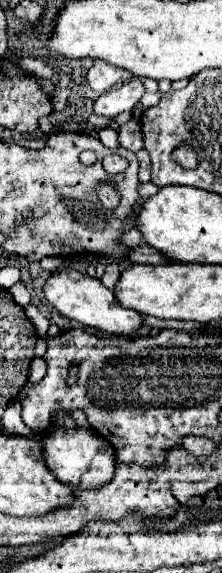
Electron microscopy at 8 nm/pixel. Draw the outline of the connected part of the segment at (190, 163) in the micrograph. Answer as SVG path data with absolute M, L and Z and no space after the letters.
M178 144L172 152L172 160L176 160L182 168L196 168L198 166L198 154L194 146L190 144Z

